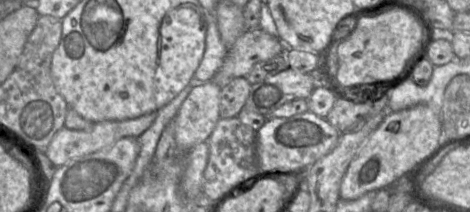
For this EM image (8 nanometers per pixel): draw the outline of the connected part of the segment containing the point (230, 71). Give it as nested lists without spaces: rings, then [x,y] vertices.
[[[262,28],[247,30],[228,50],[221,68],[211,81],[220,88],[232,79],[246,77],[253,66],[285,52],[285,45],[276,36]]]

